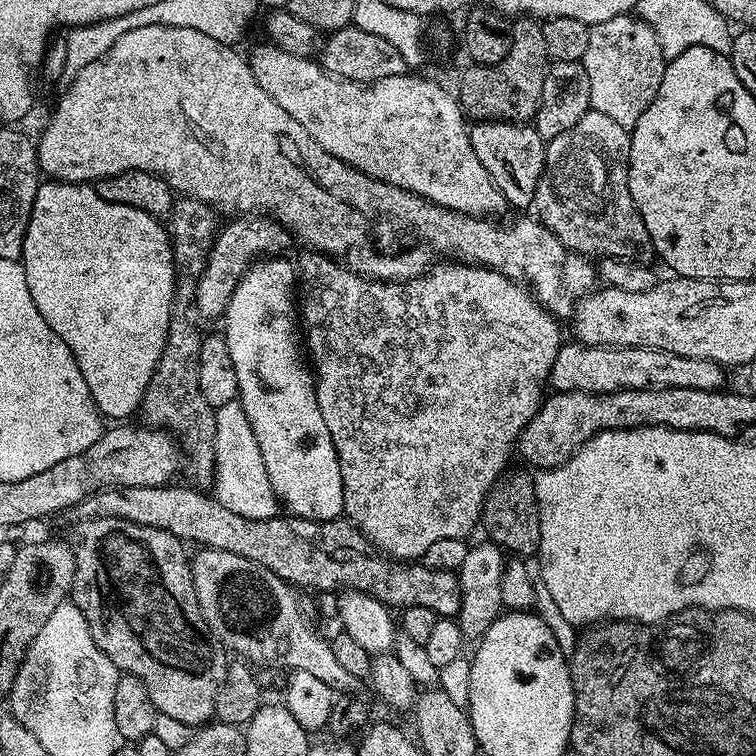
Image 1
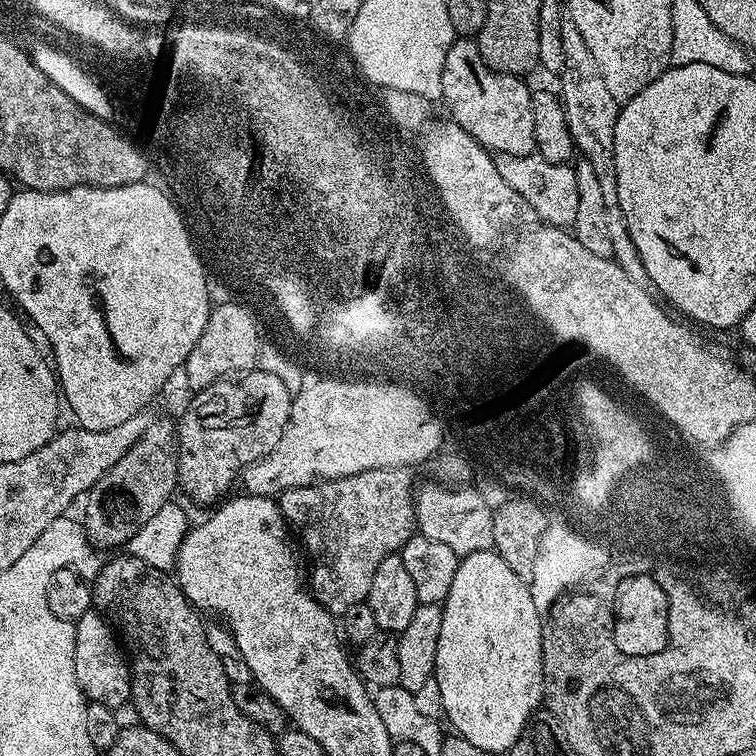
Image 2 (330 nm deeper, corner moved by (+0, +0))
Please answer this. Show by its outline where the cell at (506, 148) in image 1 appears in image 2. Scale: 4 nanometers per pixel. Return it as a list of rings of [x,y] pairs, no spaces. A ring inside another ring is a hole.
[[[457,38],[453,40],[446,54],[446,62],[442,66],[442,104],[448,107],[451,123],[458,125],[466,134],[474,137],[481,147],[493,154],[501,156],[533,155],[534,142],[534,110],[532,109],[533,89],[524,85],[519,76],[511,76],[505,72],[496,72],[480,59],[480,51],[475,39]]]

